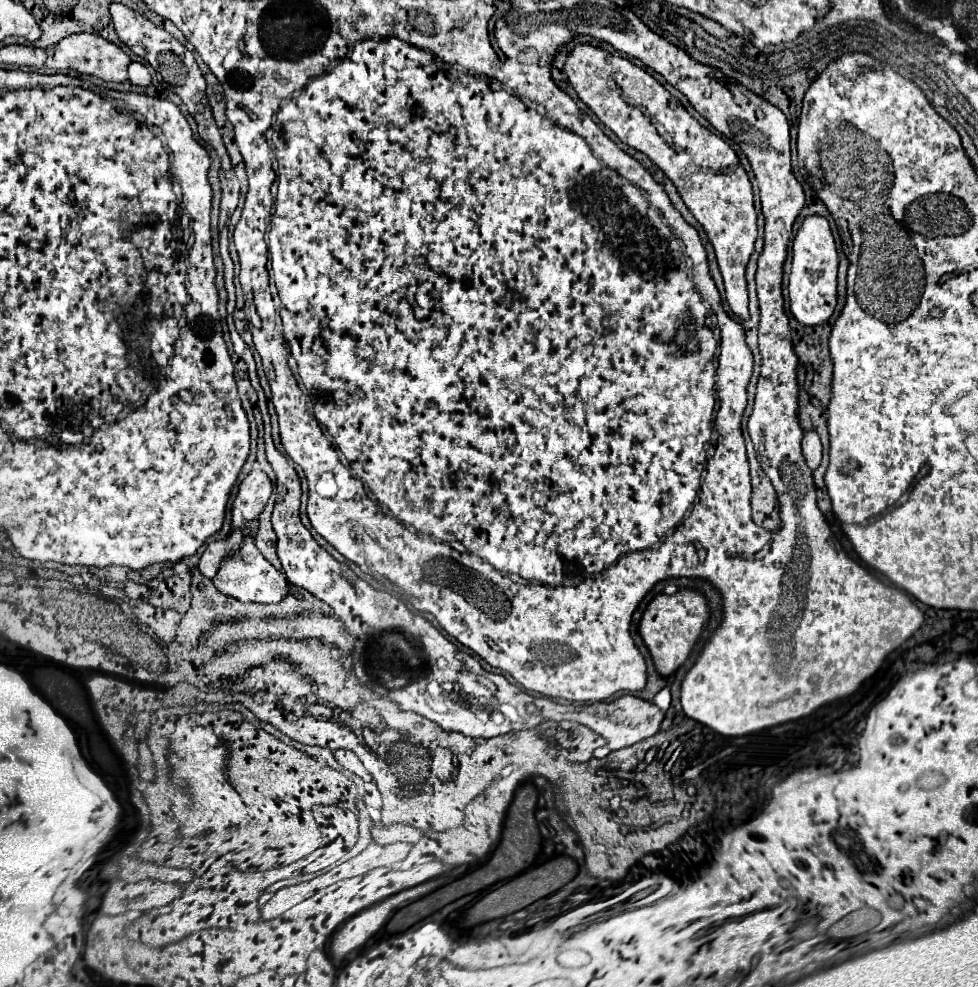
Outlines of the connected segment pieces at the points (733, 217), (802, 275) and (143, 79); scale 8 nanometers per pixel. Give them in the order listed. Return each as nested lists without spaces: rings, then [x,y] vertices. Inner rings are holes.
[[[576,44],[566,58],[564,70],[578,98],[600,118],[600,122],[630,148],[646,154],[672,180],[684,204],[702,224],[714,246],[730,310],[740,320],[748,320],[744,270],[754,250],[756,212],[752,184],[736,152],[718,134],[700,126],[652,74],[622,56],[608,54],[594,44]]]
[[[806,216],[794,238],[792,274],[790,274],[790,310],[802,326],[826,322],[836,308],[836,270],[838,252],[828,220],[822,216]]]
[[[130,62],[128,80],[136,86],[148,86],[150,84],[150,72],[142,62]]]

